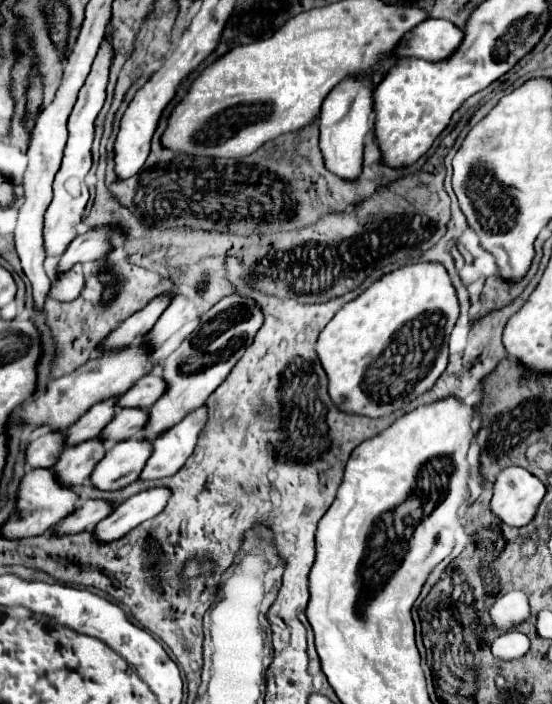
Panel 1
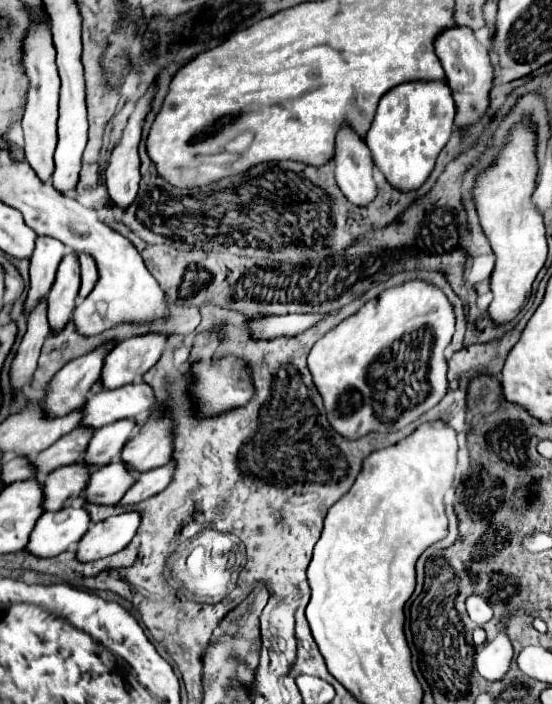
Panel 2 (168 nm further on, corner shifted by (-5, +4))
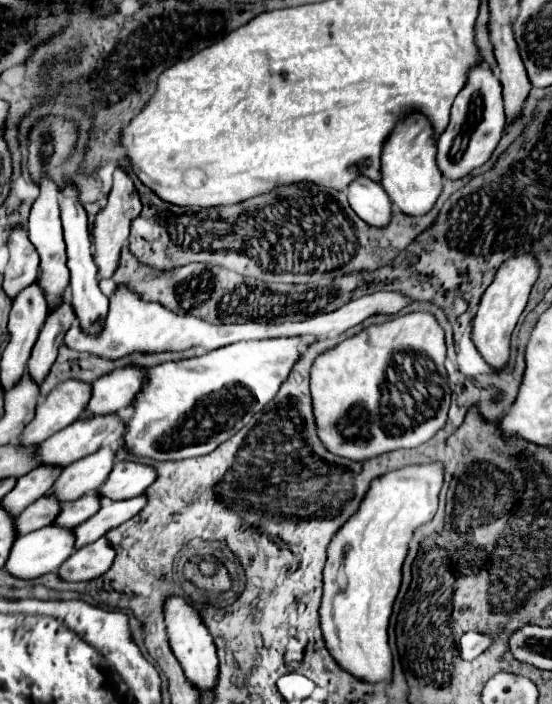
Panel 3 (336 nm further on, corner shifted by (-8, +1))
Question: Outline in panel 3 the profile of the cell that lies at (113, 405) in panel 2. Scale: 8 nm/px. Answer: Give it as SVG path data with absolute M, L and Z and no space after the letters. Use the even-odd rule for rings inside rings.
M112 414L108 418L78 418L76 422L66 426L66 430L60 430L58 434L54 434L46 442L42 442L42 446L38 446L38 450L34 454L34 460L40 466L66 468L68 464L72 464L88 454L94 454L104 446L110 446L117 453L120 448L119 438L123 439L125 433L124 420L118 414Z

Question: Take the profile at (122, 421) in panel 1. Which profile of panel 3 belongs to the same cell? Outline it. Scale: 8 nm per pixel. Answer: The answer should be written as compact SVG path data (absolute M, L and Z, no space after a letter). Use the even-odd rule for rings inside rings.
M102 448L94 456L80 458L78 462L74 462L74 466L66 466L66 470L62 470L58 480L46 494L54 496L58 502L70 502L94 494L96 488L102 486L102 482L106 482L112 466L112 450Z

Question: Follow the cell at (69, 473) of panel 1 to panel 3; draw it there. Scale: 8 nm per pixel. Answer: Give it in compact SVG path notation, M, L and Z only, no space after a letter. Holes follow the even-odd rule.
M38 498L34 504L30 504L18 518L14 518L14 530L16 536L24 536L28 532L40 530L46 524L54 520L54 514L60 510L60 506L54 502L54 498Z

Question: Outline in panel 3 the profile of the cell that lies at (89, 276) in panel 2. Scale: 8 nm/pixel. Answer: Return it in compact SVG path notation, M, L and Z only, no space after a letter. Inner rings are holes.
M116 170L114 172L114 188L108 196L108 204L106 208L96 216L96 224L92 230L92 250L94 250L94 260L98 266L98 278L110 278L114 274L114 270L118 268L118 258L120 258L122 244L128 240L128 232L130 232L130 224L132 220L140 214L142 204L140 204L140 196L134 188L134 182L128 178L128 174L124 170Z

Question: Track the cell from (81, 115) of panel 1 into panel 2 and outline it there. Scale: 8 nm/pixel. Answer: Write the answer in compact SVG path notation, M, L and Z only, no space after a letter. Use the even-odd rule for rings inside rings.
M39 235L35 241L35 251L31 255L31 289L27 295L27 313L31 311L31 307L35 307L37 299L47 295L53 281L55 281L55 271L59 261L63 259L63 255L67 253L65 245L59 243L57 239Z

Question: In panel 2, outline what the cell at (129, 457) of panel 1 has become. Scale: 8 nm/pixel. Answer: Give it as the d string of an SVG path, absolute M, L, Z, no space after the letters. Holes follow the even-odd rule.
M119 459L115 463L101 465L97 471L91 473L85 499L89 503L115 505L123 499L123 495L131 489L133 483L135 483L135 475L131 467L127 467L127 463Z

